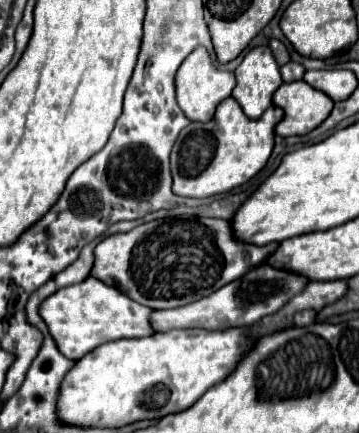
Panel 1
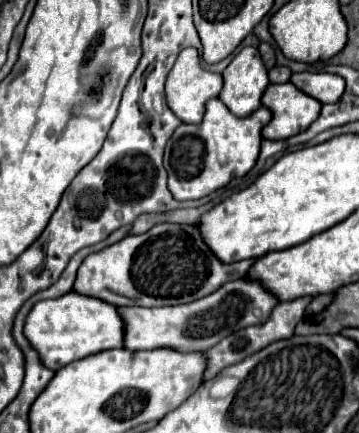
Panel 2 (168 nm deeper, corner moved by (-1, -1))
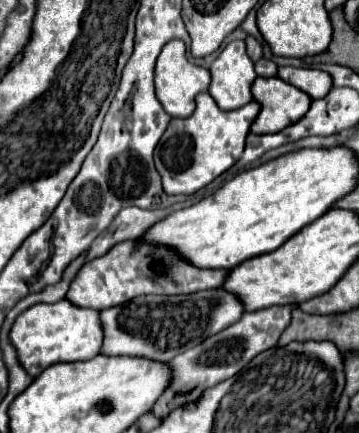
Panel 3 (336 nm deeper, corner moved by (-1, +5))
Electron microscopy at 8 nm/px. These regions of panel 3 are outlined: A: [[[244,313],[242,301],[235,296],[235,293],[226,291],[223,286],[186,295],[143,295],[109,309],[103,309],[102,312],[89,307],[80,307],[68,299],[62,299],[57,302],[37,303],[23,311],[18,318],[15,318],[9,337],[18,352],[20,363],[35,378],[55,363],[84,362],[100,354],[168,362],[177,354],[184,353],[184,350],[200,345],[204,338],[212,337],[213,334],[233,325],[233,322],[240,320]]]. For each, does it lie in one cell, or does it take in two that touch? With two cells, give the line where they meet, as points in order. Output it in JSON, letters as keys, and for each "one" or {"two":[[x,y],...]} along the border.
{"A":{"two":[[101,312],[99,314],[103,330],[103,340],[99,351],[101,353]]}}

